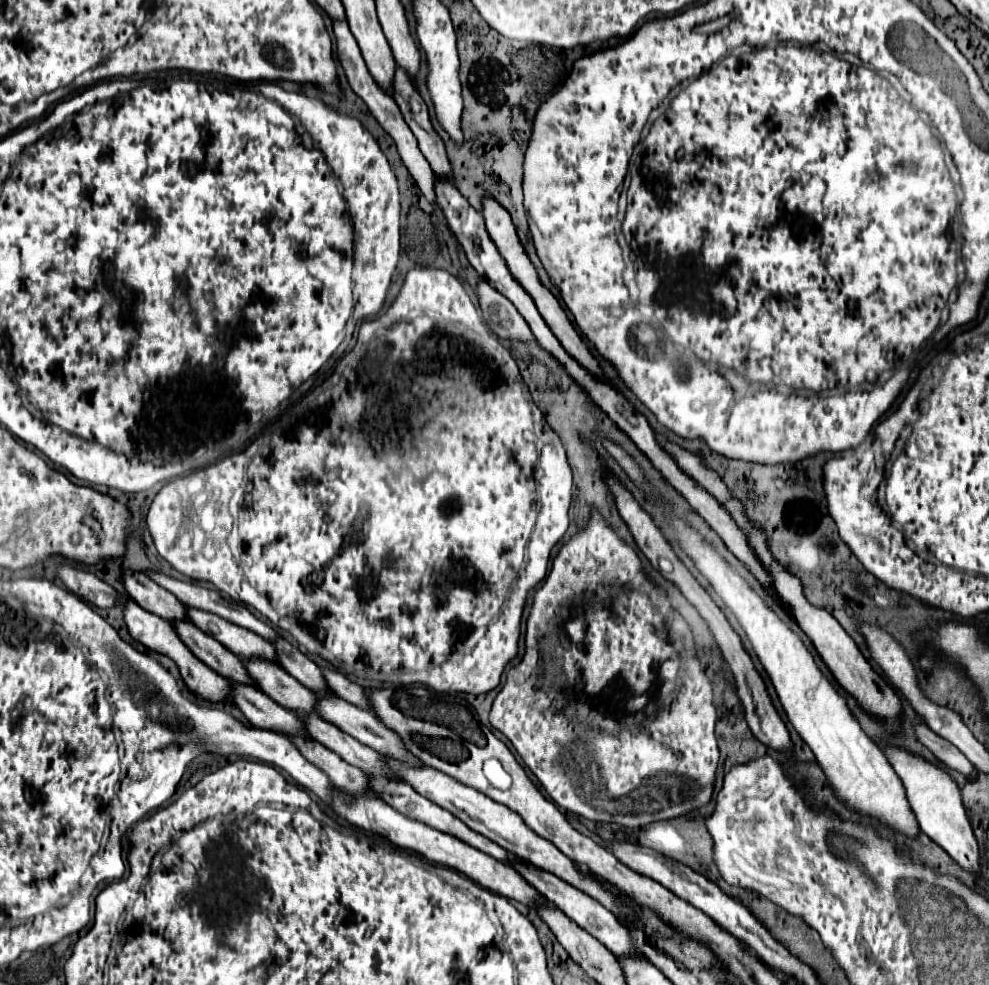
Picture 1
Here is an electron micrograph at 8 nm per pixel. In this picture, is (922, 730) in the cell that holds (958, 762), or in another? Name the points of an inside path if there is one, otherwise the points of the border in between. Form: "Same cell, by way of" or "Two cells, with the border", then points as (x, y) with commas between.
Same cell, by way of (938, 749)

